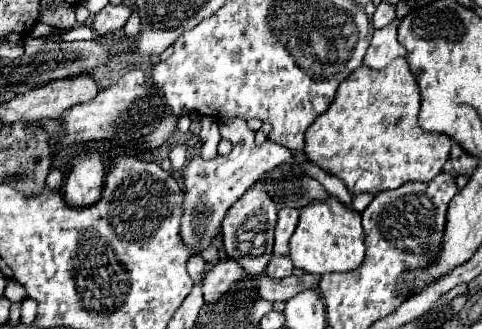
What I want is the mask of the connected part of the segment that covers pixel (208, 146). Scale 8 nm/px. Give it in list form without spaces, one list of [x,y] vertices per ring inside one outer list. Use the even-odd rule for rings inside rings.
[[[201,117],[201,133],[199,133],[199,141],[201,141],[201,149],[199,155],[203,159],[215,159],[217,157],[217,145],[221,141],[219,135],[219,125],[215,121],[211,121],[209,117]]]

